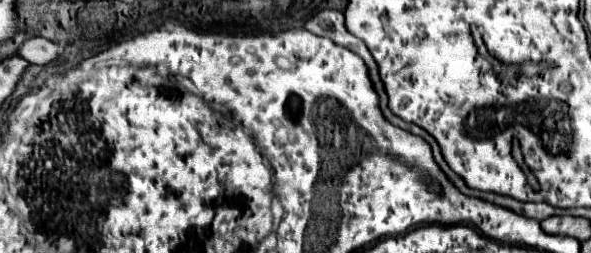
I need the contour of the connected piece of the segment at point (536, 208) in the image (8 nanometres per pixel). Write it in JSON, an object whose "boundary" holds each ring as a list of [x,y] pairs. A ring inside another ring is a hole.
{"boundary":[[[523,203],[523,215],[543,221],[547,217],[551,217],[551,205],[549,203]]]}

